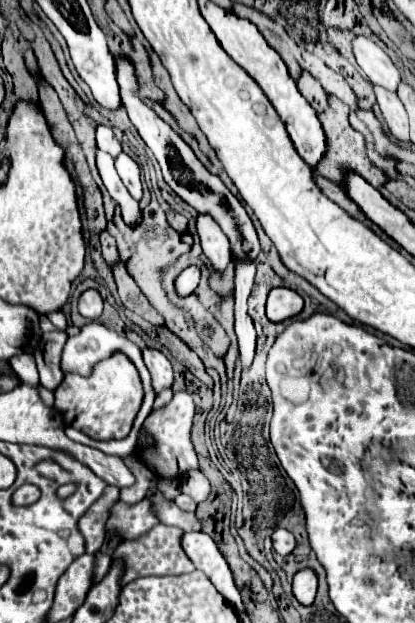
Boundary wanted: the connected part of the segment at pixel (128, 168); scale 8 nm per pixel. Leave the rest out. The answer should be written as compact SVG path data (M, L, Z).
M121 153L121 155L115 157L115 169L117 169L123 185L127 187L127 191L139 201L141 195L143 195L143 189L141 189L141 169L139 169L139 165L127 153Z

